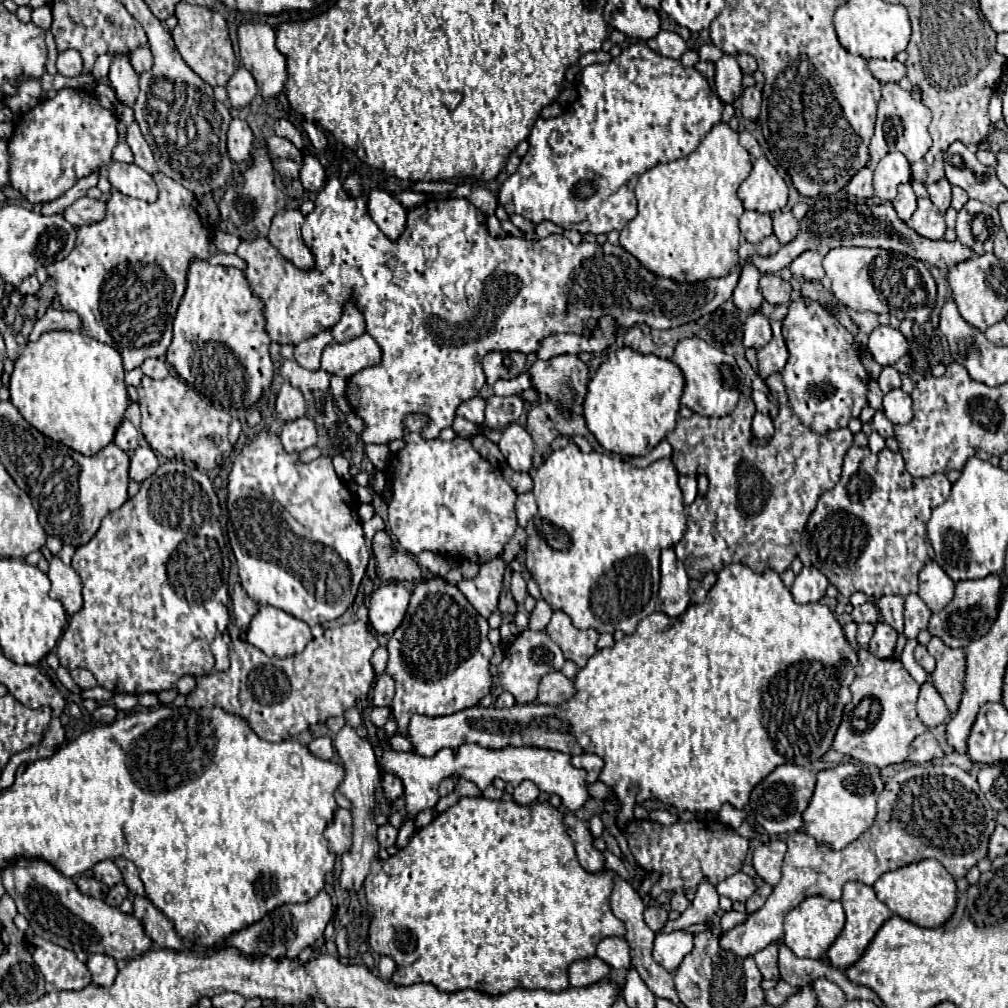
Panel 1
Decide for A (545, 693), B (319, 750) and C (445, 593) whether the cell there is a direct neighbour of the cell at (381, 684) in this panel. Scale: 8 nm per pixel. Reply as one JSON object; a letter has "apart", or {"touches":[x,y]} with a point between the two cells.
{"A":"apart","B":"apart","C":{"touches":[395,686]}}

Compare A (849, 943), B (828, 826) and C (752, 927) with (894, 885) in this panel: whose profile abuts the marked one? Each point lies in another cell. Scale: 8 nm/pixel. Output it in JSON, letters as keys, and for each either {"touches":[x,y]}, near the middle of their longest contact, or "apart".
{"A":{"touches":[882,901]},"B":"apart","C":{"touches":[919,861]}}

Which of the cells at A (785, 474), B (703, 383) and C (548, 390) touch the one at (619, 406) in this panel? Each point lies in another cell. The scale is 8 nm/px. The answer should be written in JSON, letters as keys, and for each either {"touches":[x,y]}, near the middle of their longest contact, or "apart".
{"A":{"touches":[673,429]},"B":{"touches":[683,378]},"C":{"touches":[586,389]}}

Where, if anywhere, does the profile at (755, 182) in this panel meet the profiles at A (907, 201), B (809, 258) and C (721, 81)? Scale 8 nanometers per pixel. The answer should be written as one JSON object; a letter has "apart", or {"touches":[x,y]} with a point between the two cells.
{"A":"apart","B":"apart","C":"apart"}

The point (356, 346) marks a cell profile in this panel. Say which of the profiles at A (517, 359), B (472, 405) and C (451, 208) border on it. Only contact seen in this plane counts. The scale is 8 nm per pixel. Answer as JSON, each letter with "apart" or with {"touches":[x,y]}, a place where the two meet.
{"A":"apart","B":"apart","C":{"touches":[371,365]}}

